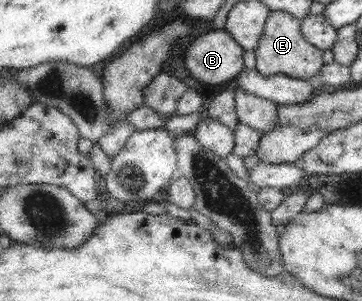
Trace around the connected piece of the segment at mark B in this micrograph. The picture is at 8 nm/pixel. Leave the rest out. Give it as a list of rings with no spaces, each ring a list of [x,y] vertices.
[[[211,30],[191,43],[185,65],[200,82],[211,85],[227,83],[245,69],[243,50],[228,31]]]

